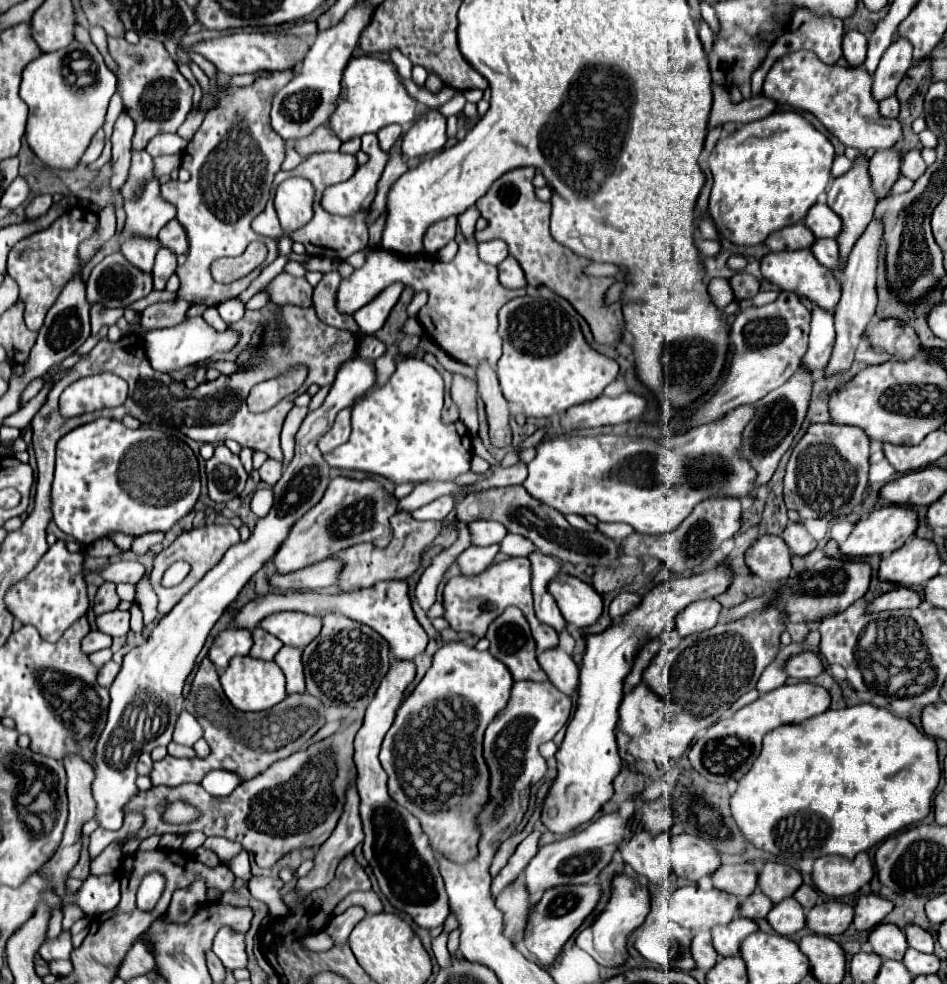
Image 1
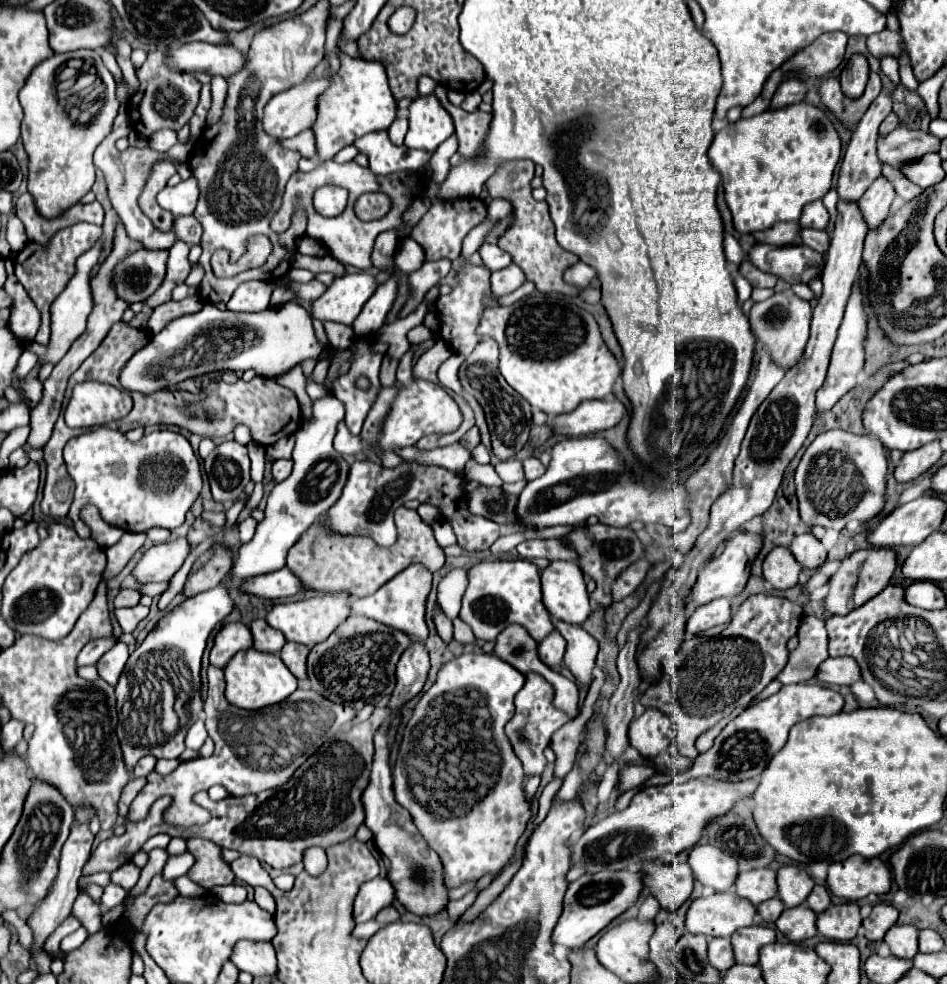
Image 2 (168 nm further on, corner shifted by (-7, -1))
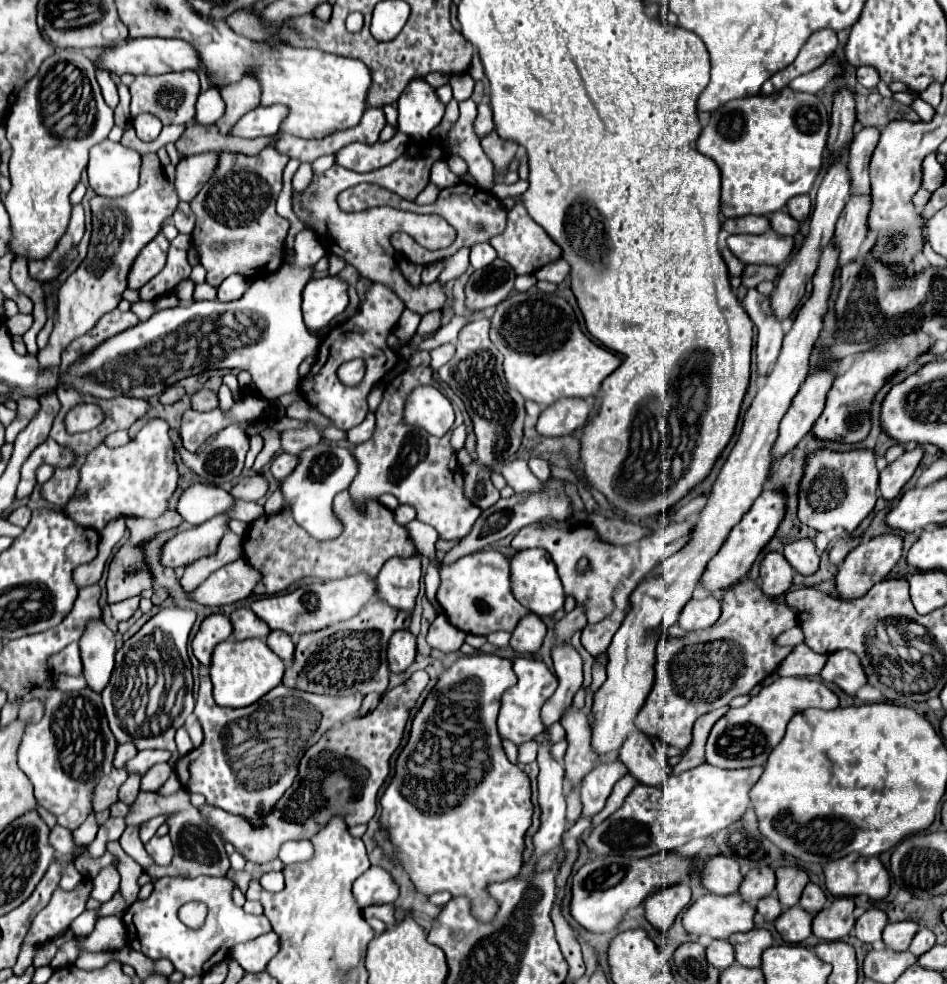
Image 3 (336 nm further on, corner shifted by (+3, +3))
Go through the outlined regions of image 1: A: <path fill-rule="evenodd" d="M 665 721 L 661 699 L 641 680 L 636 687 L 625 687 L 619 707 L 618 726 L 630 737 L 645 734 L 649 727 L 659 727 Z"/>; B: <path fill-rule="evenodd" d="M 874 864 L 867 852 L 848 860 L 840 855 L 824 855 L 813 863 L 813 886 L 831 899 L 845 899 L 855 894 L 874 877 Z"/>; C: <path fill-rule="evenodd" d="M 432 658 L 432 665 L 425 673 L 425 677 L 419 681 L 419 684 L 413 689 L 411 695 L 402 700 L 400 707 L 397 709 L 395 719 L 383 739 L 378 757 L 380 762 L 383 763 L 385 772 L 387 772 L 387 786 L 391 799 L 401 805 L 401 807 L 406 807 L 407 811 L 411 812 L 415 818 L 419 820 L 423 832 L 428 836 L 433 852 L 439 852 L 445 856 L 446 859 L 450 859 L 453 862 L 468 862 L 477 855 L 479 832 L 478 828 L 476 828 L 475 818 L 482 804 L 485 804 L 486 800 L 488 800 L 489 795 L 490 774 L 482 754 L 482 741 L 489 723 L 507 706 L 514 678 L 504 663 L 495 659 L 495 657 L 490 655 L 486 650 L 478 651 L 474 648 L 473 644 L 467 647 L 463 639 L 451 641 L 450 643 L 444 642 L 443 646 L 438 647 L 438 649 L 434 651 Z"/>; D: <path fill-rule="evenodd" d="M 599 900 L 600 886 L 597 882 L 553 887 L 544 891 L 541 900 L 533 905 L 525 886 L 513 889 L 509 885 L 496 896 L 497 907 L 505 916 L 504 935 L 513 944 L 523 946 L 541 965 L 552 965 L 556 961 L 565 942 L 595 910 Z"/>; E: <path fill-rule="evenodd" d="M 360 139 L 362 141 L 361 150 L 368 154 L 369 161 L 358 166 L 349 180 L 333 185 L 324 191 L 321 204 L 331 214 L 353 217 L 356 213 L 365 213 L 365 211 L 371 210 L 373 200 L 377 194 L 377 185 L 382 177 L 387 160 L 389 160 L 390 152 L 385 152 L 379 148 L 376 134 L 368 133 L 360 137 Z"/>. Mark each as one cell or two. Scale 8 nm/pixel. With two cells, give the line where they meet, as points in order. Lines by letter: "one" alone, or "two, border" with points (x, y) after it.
A: one
B: one
C: one
D: two, border (532, 905), (526, 916), (526, 929), (523, 932), (523, 938), (520, 943)
E: one

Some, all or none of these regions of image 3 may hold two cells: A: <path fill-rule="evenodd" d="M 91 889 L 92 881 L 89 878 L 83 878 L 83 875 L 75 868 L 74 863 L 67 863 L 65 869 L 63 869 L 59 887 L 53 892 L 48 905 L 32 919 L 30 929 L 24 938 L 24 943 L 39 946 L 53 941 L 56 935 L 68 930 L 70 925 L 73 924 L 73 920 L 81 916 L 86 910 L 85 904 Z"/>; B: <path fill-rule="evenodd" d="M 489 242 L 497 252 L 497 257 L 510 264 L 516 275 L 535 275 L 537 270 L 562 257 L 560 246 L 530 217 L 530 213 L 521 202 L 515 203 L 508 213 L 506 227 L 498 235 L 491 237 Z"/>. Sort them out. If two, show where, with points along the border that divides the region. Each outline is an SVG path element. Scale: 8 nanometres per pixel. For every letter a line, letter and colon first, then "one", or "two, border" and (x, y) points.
A: two, border (83, 878), (72, 890), (66, 891), (58, 887)
B: one

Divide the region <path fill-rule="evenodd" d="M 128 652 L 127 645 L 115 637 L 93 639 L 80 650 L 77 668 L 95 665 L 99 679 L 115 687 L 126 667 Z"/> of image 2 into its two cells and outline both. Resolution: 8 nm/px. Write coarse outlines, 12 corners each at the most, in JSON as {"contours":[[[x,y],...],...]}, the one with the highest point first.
{"contours":[[[115,637],[90,640],[76,658],[77,668],[95,665]],[[117,639],[98,659],[99,679],[115,687],[123,673],[128,648]]]}

